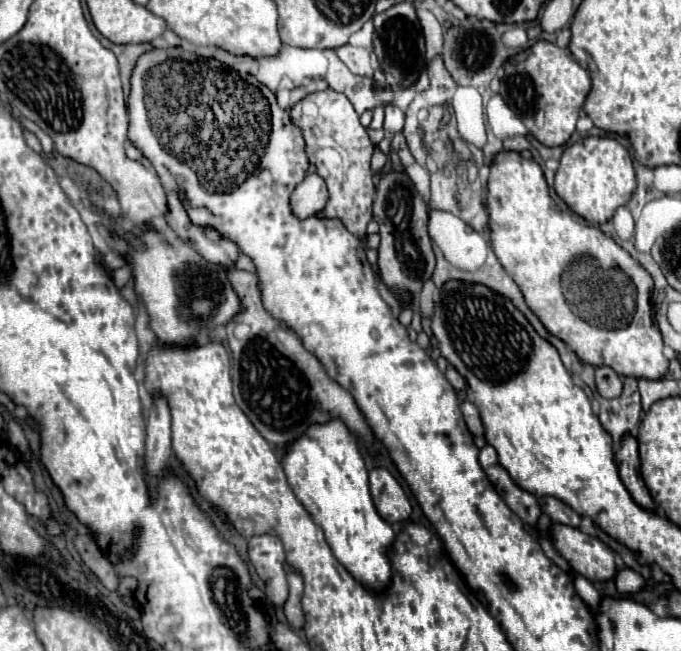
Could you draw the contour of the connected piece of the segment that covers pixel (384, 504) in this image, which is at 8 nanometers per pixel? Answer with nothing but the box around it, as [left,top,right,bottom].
[369,467,411,523]

